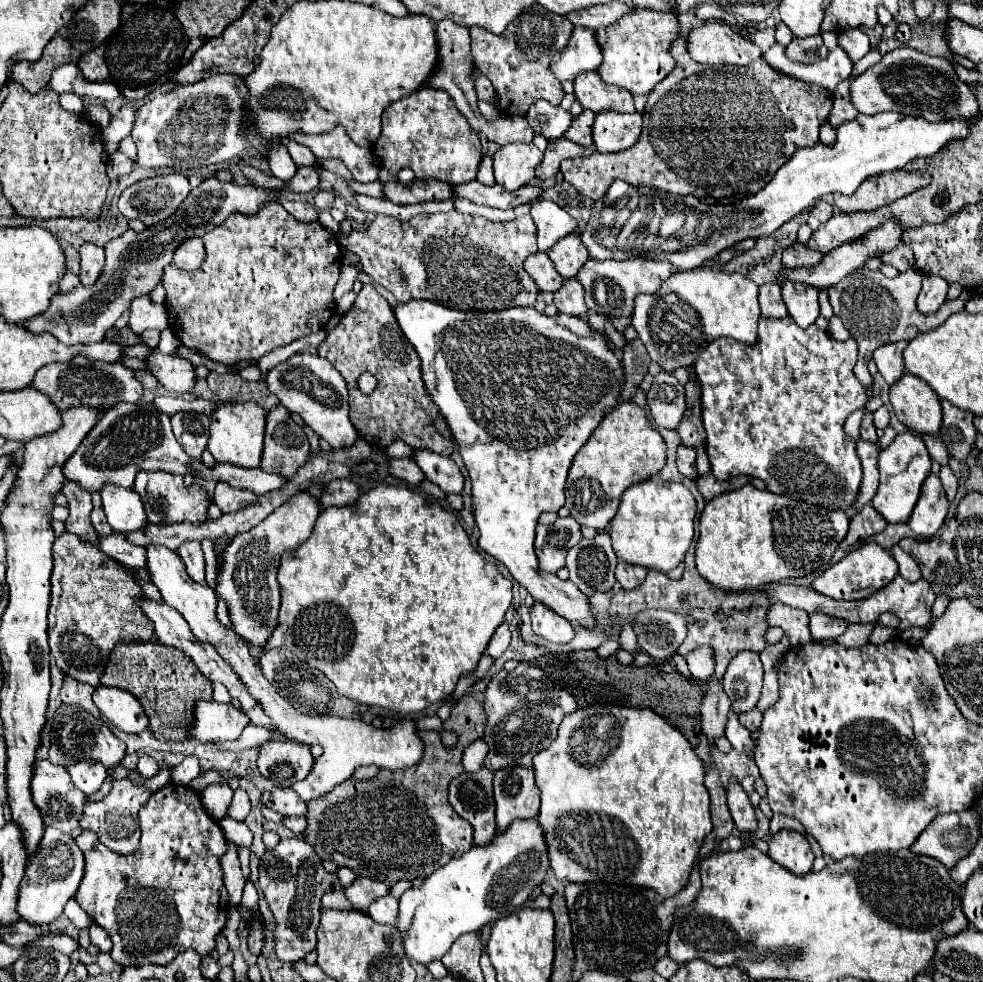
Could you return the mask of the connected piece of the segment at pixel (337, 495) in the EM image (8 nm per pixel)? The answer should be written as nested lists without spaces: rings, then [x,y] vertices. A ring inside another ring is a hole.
[[[333,480],[333,484],[325,486],[325,496],[321,500],[323,506],[351,506],[359,500],[357,484],[349,480]]]

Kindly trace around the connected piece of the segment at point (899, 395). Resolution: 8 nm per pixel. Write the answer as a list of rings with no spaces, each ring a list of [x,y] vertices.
[[[905,372],[889,390],[891,406],[907,428],[921,434],[937,434],[941,428],[939,396],[917,376]]]

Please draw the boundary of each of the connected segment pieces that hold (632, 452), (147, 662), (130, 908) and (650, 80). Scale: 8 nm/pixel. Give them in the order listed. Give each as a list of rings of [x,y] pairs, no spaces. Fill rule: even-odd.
[[[621,402],[617,406],[617,412],[609,412],[609,416],[605,416],[605,424],[593,432],[593,440],[589,440],[589,444],[577,452],[567,476],[565,508],[569,508],[571,516],[581,526],[605,530],[617,514],[621,494],[631,484],[655,476],[663,466],[665,442],[647,420],[645,410],[635,402]]]
[[[121,642],[111,652],[109,664],[101,676],[103,686],[115,686],[129,690],[141,702],[147,712],[149,728],[159,740],[165,740],[163,732],[173,730],[173,726],[189,728],[193,722],[193,704],[197,700],[209,700],[213,686],[181,652],[173,652],[157,642]]]
[[[167,784],[161,790],[153,792],[149,802],[139,810],[139,826],[141,826],[141,842],[137,852],[123,856],[117,852],[111,852],[107,846],[103,846],[97,836],[93,832],[83,832],[77,838],[77,846],[81,848],[83,856],[85,856],[85,874],[83,880],[79,884],[79,890],[75,894],[75,900],[79,902],[79,906],[89,914],[89,918],[99,924],[113,940],[113,950],[111,950],[111,958],[115,962],[119,962],[121,966],[145,966],[145,964],[169,964],[177,954],[193,948],[195,952],[199,952],[201,956],[211,954],[211,950],[215,948],[215,936],[223,930],[225,920],[227,920],[227,912],[229,912],[229,894],[227,888],[223,884],[223,868],[221,868],[221,856],[227,852],[227,840],[223,836],[221,826],[205,812],[205,808],[201,806],[199,794],[191,788],[191,786],[181,786],[181,784]]]
[[[637,10],[621,16],[611,26],[595,30],[595,40],[603,52],[603,62],[597,74],[605,84],[615,84],[629,90],[633,96],[649,94],[673,68],[675,60],[669,54],[671,42],[677,38],[679,24],[671,12]]]

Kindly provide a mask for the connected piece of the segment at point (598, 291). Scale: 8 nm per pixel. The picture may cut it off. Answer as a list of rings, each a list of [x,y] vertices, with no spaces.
[[[589,258],[583,268],[579,270],[577,278],[585,288],[585,304],[587,308],[607,316],[631,316],[633,300],[637,294],[653,294],[661,286],[663,280],[671,276],[671,262],[655,262],[645,258],[631,258],[631,260],[593,260]]]

